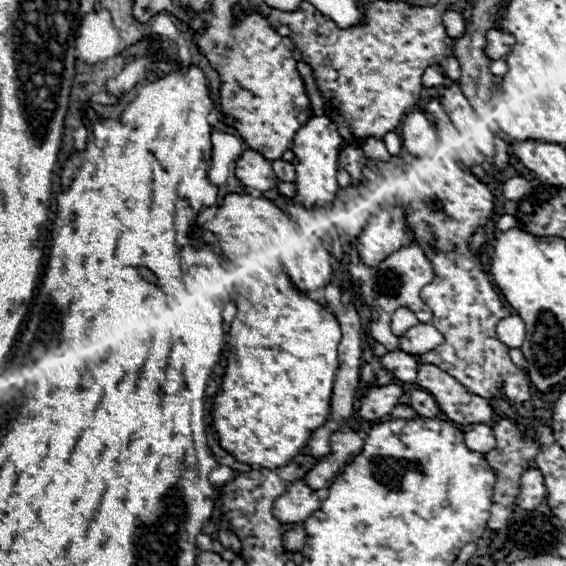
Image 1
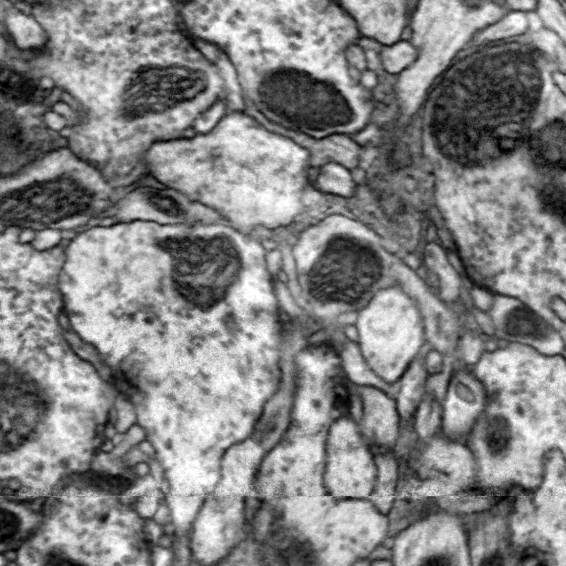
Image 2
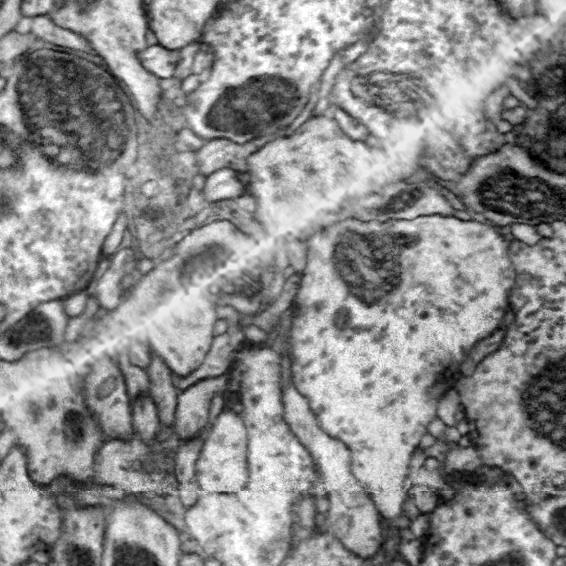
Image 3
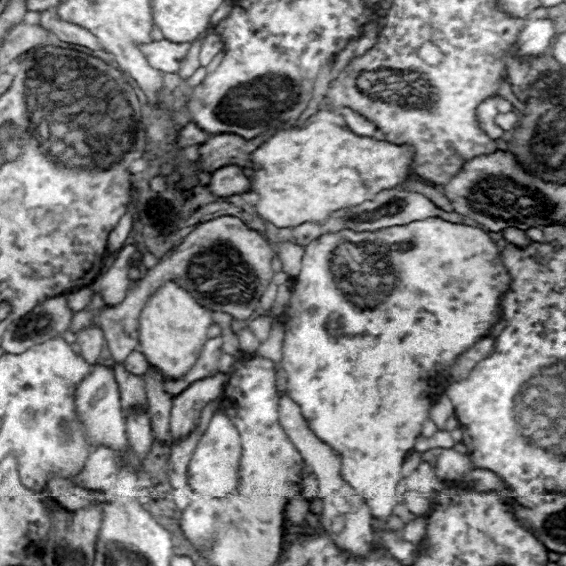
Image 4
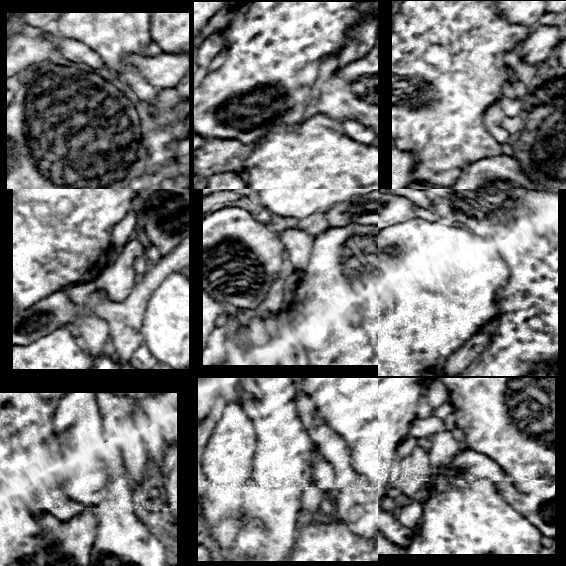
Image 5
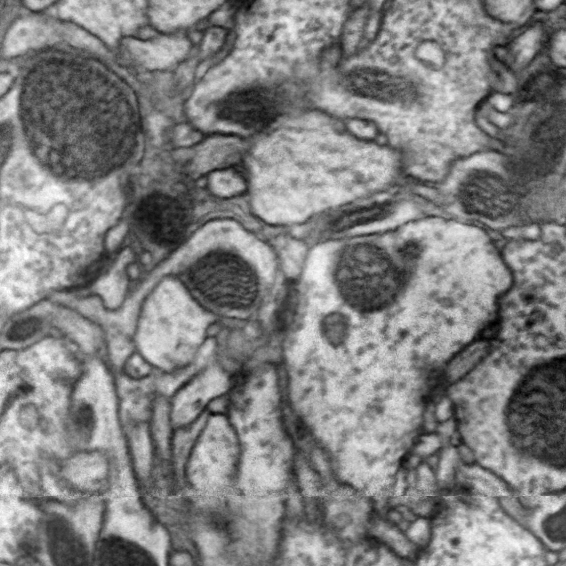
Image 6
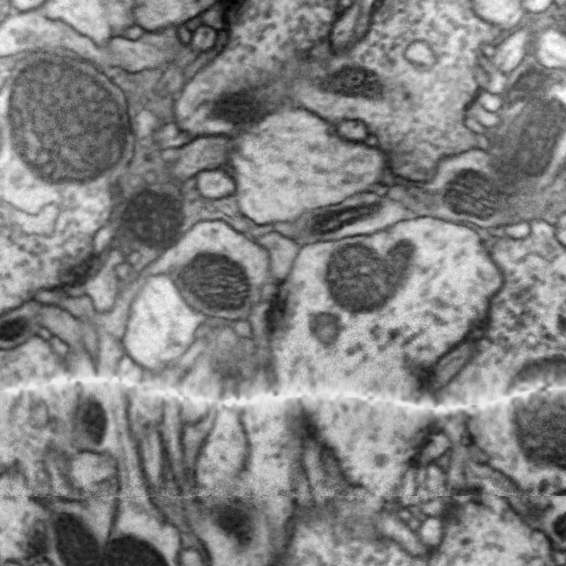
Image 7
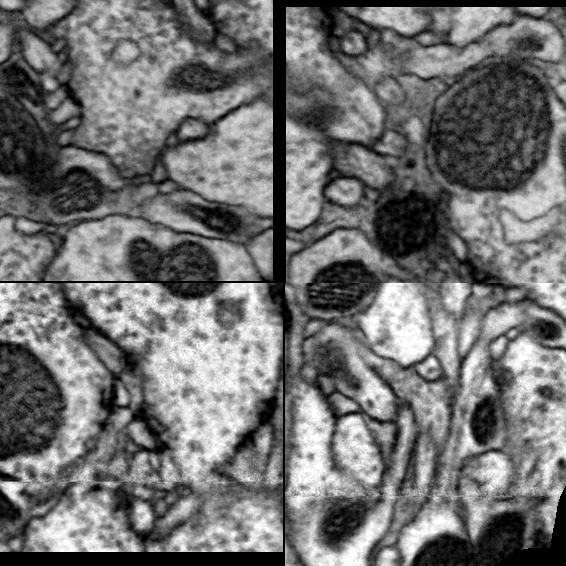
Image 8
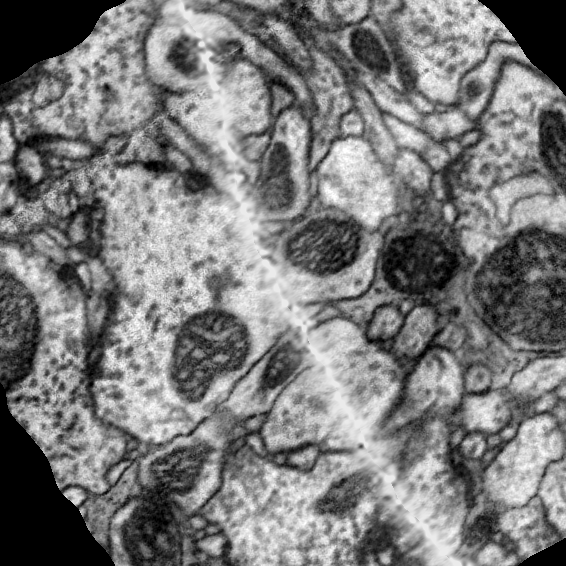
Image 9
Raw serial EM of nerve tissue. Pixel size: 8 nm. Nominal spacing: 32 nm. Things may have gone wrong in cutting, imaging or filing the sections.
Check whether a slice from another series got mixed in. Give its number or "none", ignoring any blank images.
1

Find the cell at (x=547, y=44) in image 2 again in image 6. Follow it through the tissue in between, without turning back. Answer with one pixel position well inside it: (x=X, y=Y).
(x=28, y=34)

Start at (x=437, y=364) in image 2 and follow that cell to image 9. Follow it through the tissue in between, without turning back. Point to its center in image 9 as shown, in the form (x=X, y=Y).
(x=351, y=123)

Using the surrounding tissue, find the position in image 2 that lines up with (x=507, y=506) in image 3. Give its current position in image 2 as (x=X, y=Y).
(x=65, y=511)

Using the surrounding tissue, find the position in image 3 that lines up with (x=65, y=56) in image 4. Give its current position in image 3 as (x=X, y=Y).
(x=58, y=61)

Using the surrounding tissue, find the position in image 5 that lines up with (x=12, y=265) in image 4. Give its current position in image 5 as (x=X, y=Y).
(x=18, y=259)

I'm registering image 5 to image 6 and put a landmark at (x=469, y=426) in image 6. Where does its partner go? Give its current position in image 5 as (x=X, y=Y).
(x=463, y=411)

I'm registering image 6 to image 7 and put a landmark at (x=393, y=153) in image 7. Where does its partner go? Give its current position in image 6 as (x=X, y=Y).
(x=403, y=153)

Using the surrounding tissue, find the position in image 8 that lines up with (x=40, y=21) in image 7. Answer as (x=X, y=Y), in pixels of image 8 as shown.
(x=518, y=28)

